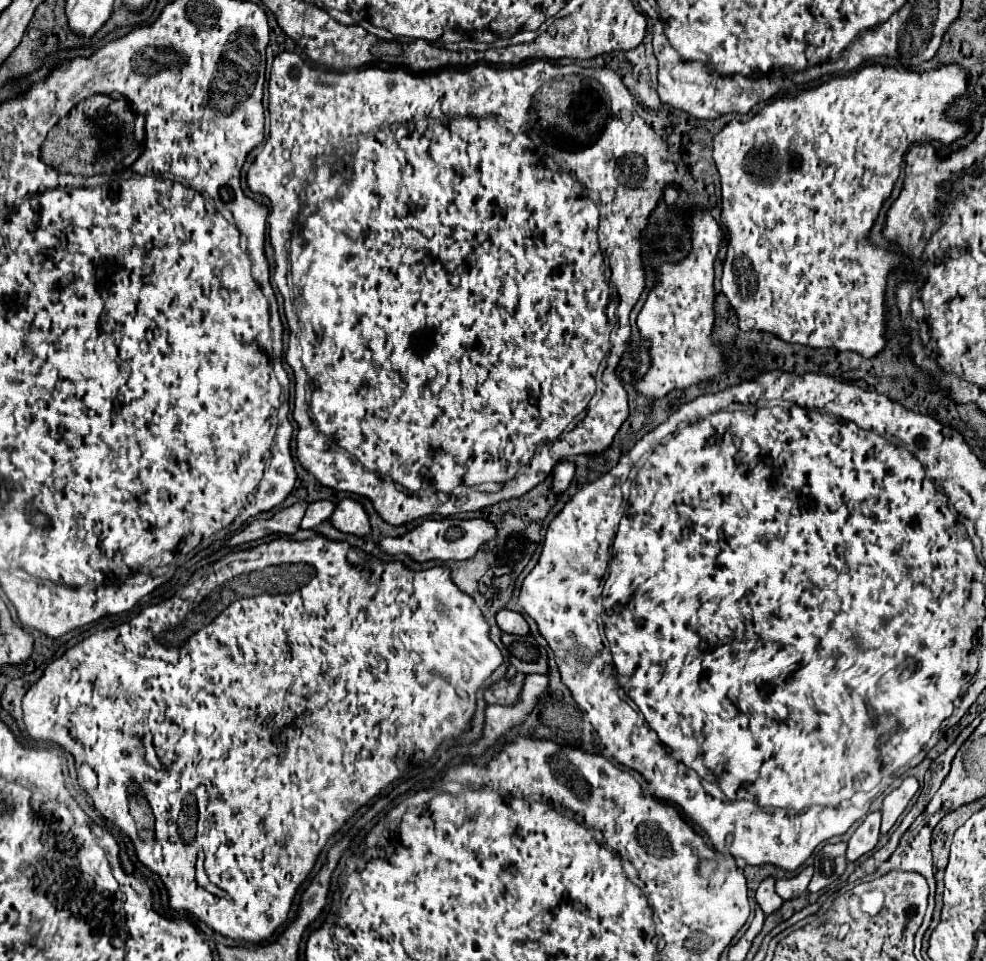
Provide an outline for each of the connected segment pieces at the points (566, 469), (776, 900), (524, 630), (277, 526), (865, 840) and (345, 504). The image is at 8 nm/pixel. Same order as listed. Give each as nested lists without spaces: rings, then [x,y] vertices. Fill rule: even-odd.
[[[560,461],[554,467],[554,471],[552,471],[552,491],[556,495],[560,495],[562,491],[566,491],[568,485],[570,485],[570,481],[572,481],[572,477],[574,477],[574,463]]]
[[[768,877],[756,889],[756,903],[760,905],[760,909],[764,911],[764,915],[772,915],[774,911],[778,911],[782,907],[782,899],[776,895],[774,883],[776,881],[772,877]]]
[[[500,609],[496,613],[496,625],[500,627],[500,631],[504,633],[516,633],[516,635],[528,635],[528,625],[524,621],[524,617],[516,611],[508,611],[508,609]]]
[[[296,503],[288,509],[282,509],[278,511],[272,519],[264,521],[264,529],[266,533],[278,533],[278,535],[292,535],[298,531],[298,525],[304,517],[304,511],[306,511],[306,503]]]
[[[880,811],[876,813],[870,813],[862,823],[860,827],[854,831],[854,835],[850,837],[848,841],[848,849],[846,849],[846,861],[848,863],[854,863],[858,861],[862,855],[870,853],[878,839],[880,839]]]
[[[342,499],[336,505],[336,509],[332,511],[328,521],[332,523],[332,527],[336,527],[342,533],[352,533],[358,537],[370,533],[368,515],[366,515],[364,507],[354,499]]]

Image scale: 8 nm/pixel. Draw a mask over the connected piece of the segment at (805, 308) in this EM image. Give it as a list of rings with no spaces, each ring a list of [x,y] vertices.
[[[948,63],[934,71],[898,71],[886,65],[866,65],[850,75],[831,77],[814,87],[804,89],[796,95],[784,95],[774,103],[766,105],[748,121],[730,121],[712,141],[712,157],[716,169],[720,173],[720,193],[722,193],[722,225],[728,233],[728,247],[724,259],[722,273],[722,293],[726,295],[730,307],[738,317],[738,327],[742,331],[764,331],[772,333],[786,343],[798,343],[804,347],[828,347],[836,351],[856,351],[866,359],[876,357],[886,349],[886,327],[888,327],[888,305],[886,305],[886,281],[890,271],[906,271],[906,265],[890,253],[886,247],[874,245],[868,235],[880,213],[882,203],[890,197],[896,179],[898,179],[902,157],[916,141],[940,141],[942,145],[950,145],[970,131],[970,119],[966,117],[946,117],[948,107],[956,105],[968,87],[970,71],[958,63]]]

